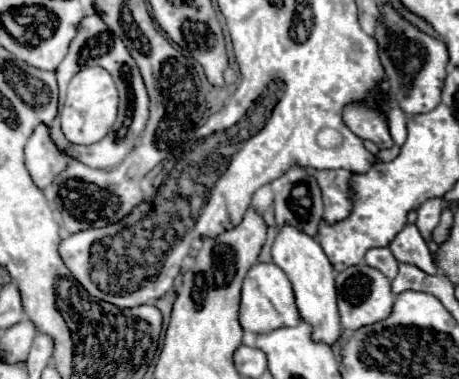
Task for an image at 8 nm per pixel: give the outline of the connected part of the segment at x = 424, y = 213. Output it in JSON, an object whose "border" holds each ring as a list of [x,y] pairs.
{"border":[[[429,198],[419,210],[417,210],[417,228],[421,232],[421,236],[425,238],[425,242],[429,242],[427,246],[431,250],[437,248],[437,244],[431,238],[431,232],[435,230],[435,226],[439,224],[439,216],[443,210],[443,198]]]}

